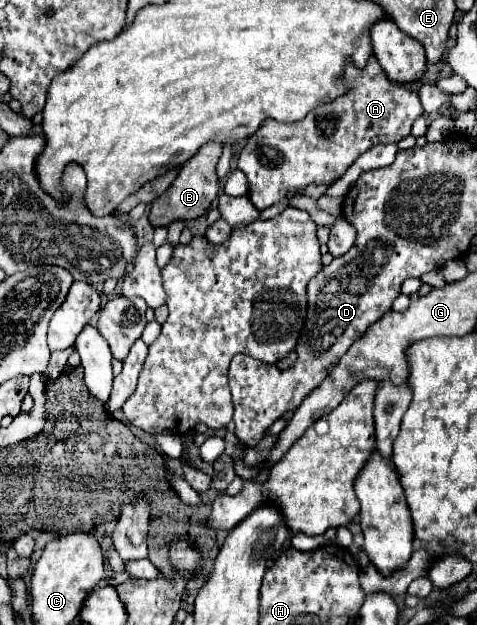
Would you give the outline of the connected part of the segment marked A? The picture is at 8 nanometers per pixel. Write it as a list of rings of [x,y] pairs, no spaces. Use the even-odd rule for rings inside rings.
[[[370,57],[364,69],[346,65],[344,81],[350,83],[346,95],[316,107],[296,123],[264,121],[264,125],[246,141],[238,155],[238,169],[250,183],[248,197],[256,209],[274,205],[286,197],[290,189],[338,179],[358,155],[372,145],[398,143],[402,137],[408,137],[412,123],[424,115],[418,93],[404,85],[390,83],[374,57]]]

